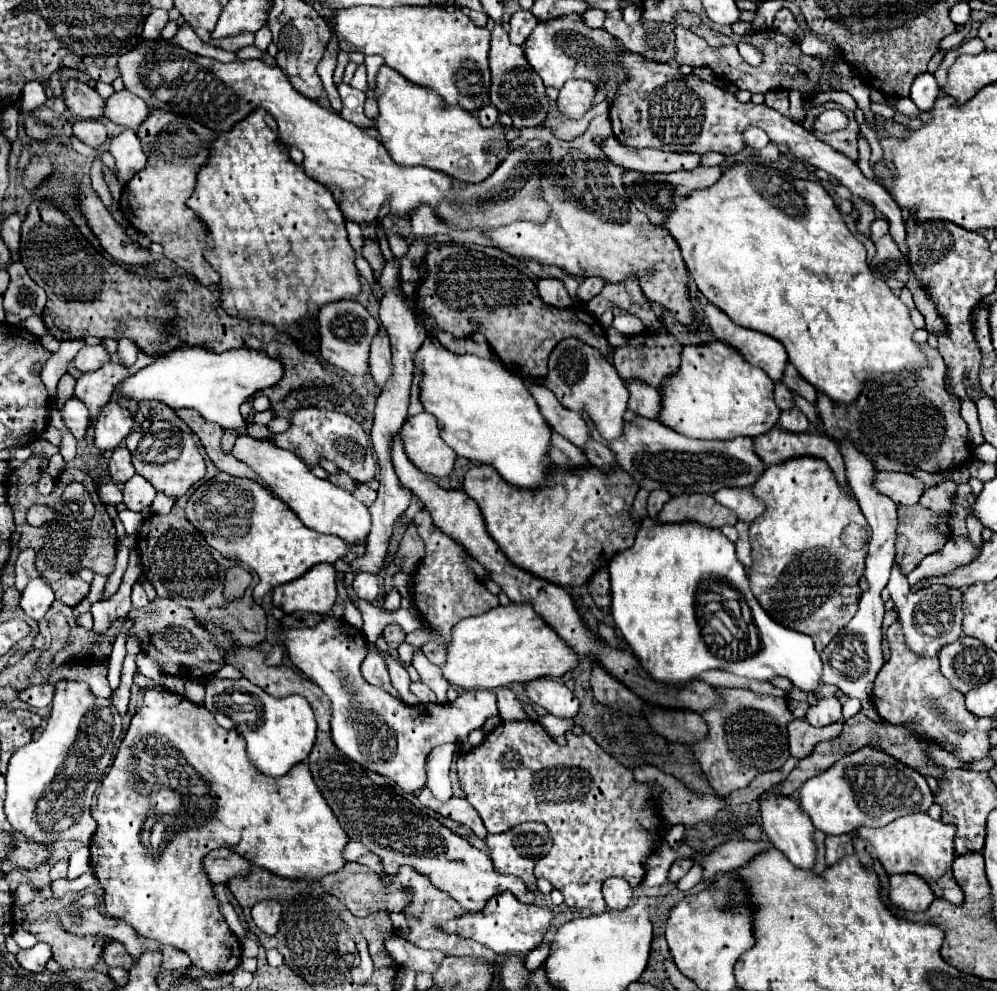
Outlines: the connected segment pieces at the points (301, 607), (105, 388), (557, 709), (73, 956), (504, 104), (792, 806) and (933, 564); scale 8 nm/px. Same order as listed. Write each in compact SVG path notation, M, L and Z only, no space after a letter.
M319 563L307 571L307 575L279 585L273 589L273 605L285 613L309 611L309 613L329 613L335 597L335 569L329 563Z
M107 363L103 365L103 369L99 371L93 371L93 373L83 373L79 379L77 379L77 385L75 385L75 397L79 397L89 413L91 413L91 424L87 430L86 441L88 445L94 443L94 427L95 417L99 413L99 409L103 405L107 405L107 401L111 399L115 387L129 375L129 369L119 365L119 363Z
M533 679L523 685L525 695L547 713L555 717L575 717L579 711L579 701L565 687L563 681L557 679Z
M47 913L27 927L39 941L49 943L53 949L53 959L63 969L93 969L103 953L101 935L73 935L59 925L55 913Z
M495 25L491 35L491 51L489 51L489 63L491 63L491 105L497 107L497 111L511 115L515 127L535 127L537 123L545 121L547 117L547 95L545 85L541 77L531 69L531 65L525 59L525 53L521 47L513 45L501 25Z
M765 795L765 801L759 803L761 809L761 827L767 833L769 841L795 865L801 869L811 869L813 861L815 861L815 841L813 841L813 823L807 817L807 813L803 813L799 801L791 799L791 797L777 797L777 795Z
M951 537L939 553L925 557L923 563L919 565L919 569L915 569L907 575L909 585L915 585L923 577L943 575L961 565L967 565L967 563L975 561L979 557L979 553L981 553L981 547L973 545L969 537Z

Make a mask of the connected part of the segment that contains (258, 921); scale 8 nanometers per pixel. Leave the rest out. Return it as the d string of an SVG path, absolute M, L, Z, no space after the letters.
M261 901L253 907L253 923L267 935L275 935L281 919L281 905L277 901Z

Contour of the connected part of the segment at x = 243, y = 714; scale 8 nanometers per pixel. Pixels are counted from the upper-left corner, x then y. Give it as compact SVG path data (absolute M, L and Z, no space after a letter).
M213 677L207 681L205 707L215 713L215 719L221 727L237 729L247 739L249 759L265 775L285 775L293 765L307 759L313 749L317 721L309 703L299 695L275 699L247 679L231 681Z

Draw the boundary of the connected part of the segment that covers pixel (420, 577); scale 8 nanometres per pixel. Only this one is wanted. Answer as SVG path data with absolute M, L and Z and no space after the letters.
M425 509L417 511L413 517L413 523L417 525L419 537L425 543L425 557L421 559L417 571L411 577L413 601L415 601L415 607L419 609L419 615L427 621L427 625L439 631L443 641L451 641L451 631L461 619L481 615L497 607L499 599L481 583L481 579L465 563L469 553L463 549L463 545L459 545L455 539L447 537L441 529L433 525L429 511Z

